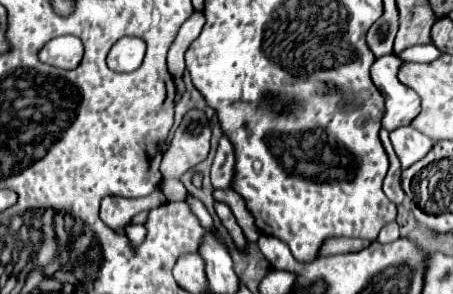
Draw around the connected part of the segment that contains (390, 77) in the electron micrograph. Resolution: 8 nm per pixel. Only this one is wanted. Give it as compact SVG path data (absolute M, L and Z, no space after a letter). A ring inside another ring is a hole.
M388 54L388 56L378 58L372 66L372 82L380 90L384 104L386 104L381 126L389 132L410 125L412 118L420 110L420 98L416 98L412 88L404 86L396 78L400 64L402 64L402 60L396 54ZM406 98L410 98L410 100L406 100Z

